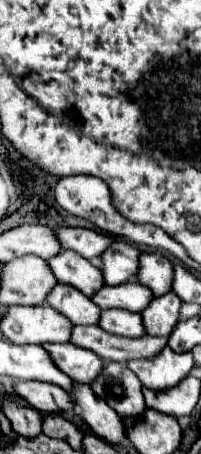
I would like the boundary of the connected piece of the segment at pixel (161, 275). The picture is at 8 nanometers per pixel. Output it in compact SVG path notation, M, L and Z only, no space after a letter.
M142 252L138 258L138 272L136 272L136 280L144 286L148 286L154 296L162 296L166 292L170 292L170 280L172 280L174 268L172 262L158 254L158 252Z

